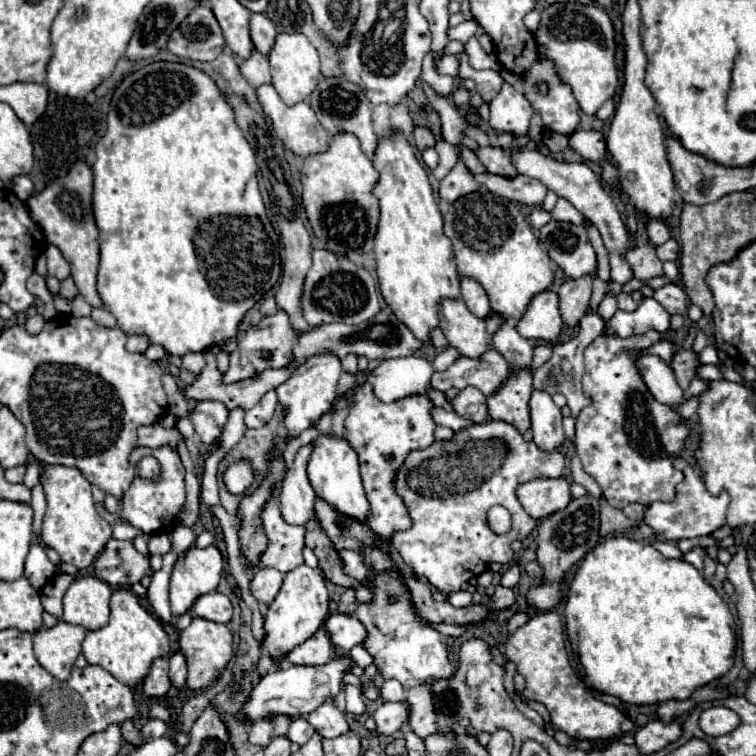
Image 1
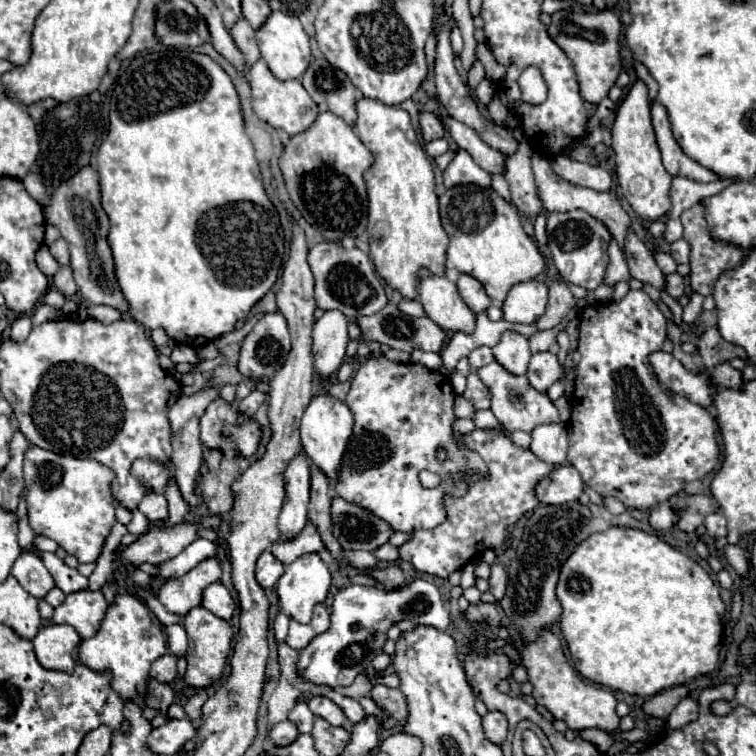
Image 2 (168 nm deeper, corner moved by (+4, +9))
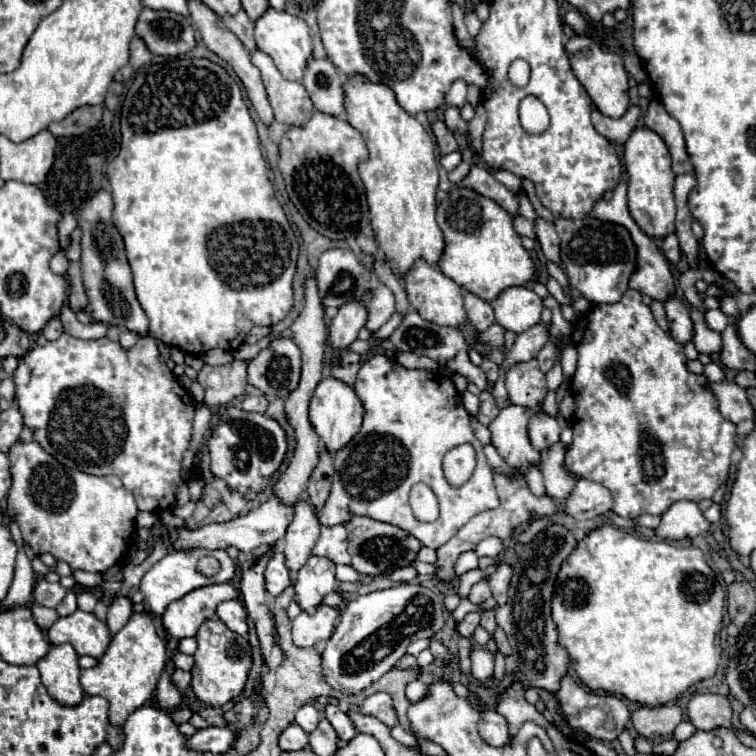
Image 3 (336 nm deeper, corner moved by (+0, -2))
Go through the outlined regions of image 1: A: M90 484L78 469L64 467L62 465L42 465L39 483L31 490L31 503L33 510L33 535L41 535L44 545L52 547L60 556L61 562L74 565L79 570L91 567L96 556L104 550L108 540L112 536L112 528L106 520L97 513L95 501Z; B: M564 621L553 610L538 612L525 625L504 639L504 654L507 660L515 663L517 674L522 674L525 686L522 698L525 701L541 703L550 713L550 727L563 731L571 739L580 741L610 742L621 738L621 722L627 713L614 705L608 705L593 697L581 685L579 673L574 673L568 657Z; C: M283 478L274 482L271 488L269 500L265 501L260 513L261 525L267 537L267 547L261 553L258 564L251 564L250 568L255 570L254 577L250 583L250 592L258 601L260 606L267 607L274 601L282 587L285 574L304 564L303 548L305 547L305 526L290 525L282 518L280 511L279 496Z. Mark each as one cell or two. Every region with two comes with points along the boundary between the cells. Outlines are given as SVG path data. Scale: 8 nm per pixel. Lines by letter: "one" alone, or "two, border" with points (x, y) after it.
A: two, border (39, 482), (46, 501), (40, 534)
B: one
C: two, border (255, 570), (260, 567), (273, 567), (284, 574)

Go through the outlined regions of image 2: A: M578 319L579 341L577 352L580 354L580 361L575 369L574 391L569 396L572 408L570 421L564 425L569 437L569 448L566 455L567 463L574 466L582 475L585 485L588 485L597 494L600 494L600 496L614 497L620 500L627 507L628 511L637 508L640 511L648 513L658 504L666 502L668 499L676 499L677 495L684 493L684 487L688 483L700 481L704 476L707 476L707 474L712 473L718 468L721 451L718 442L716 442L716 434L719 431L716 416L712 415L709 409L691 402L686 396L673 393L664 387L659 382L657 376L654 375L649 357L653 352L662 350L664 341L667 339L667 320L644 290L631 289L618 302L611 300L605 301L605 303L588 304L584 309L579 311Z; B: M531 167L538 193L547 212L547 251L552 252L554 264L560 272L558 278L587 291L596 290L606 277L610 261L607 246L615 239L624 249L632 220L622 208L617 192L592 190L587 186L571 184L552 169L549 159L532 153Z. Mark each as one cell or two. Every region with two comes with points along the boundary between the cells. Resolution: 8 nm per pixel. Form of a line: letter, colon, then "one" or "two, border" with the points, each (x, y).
A: one
B: two, border (547, 213), (550, 211), (582, 209), (598, 219), (608, 229), (613, 238)

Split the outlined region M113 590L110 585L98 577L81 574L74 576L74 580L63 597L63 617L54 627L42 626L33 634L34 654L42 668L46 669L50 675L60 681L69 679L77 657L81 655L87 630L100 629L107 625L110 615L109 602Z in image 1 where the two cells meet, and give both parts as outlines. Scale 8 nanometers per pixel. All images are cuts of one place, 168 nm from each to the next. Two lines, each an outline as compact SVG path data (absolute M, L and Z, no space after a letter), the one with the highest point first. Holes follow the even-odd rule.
M81 574L74 576L63 597L64 615L61 620L87 630L104 627L109 620L109 602L113 590L98 577Z
M61 619L54 627L42 626L35 631L34 654L42 668L60 681L68 680L77 657L81 655L86 633L85 627Z

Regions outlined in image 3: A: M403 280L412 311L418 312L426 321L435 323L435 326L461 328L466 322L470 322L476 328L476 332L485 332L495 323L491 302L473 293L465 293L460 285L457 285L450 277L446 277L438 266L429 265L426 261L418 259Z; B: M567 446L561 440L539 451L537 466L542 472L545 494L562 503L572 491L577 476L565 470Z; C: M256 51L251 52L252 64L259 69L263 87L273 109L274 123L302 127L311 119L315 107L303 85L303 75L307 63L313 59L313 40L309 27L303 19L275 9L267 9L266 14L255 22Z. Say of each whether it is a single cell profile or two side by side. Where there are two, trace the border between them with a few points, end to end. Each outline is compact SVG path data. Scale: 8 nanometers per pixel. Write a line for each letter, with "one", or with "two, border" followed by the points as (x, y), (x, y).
A: two, border (464, 292), (462, 303), (465, 315), (469, 321)
B: one
C: two, border (257, 48), (269, 56), (277, 70), (286, 79), (302, 82)

